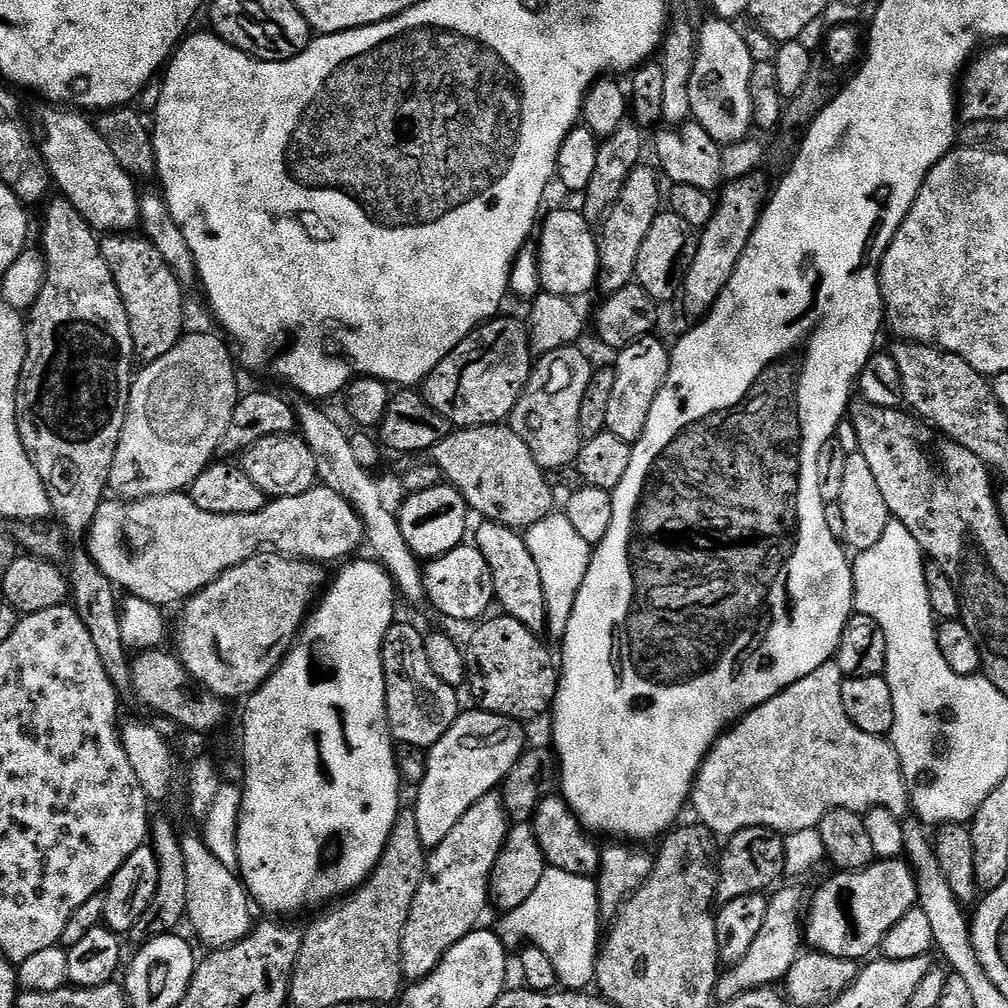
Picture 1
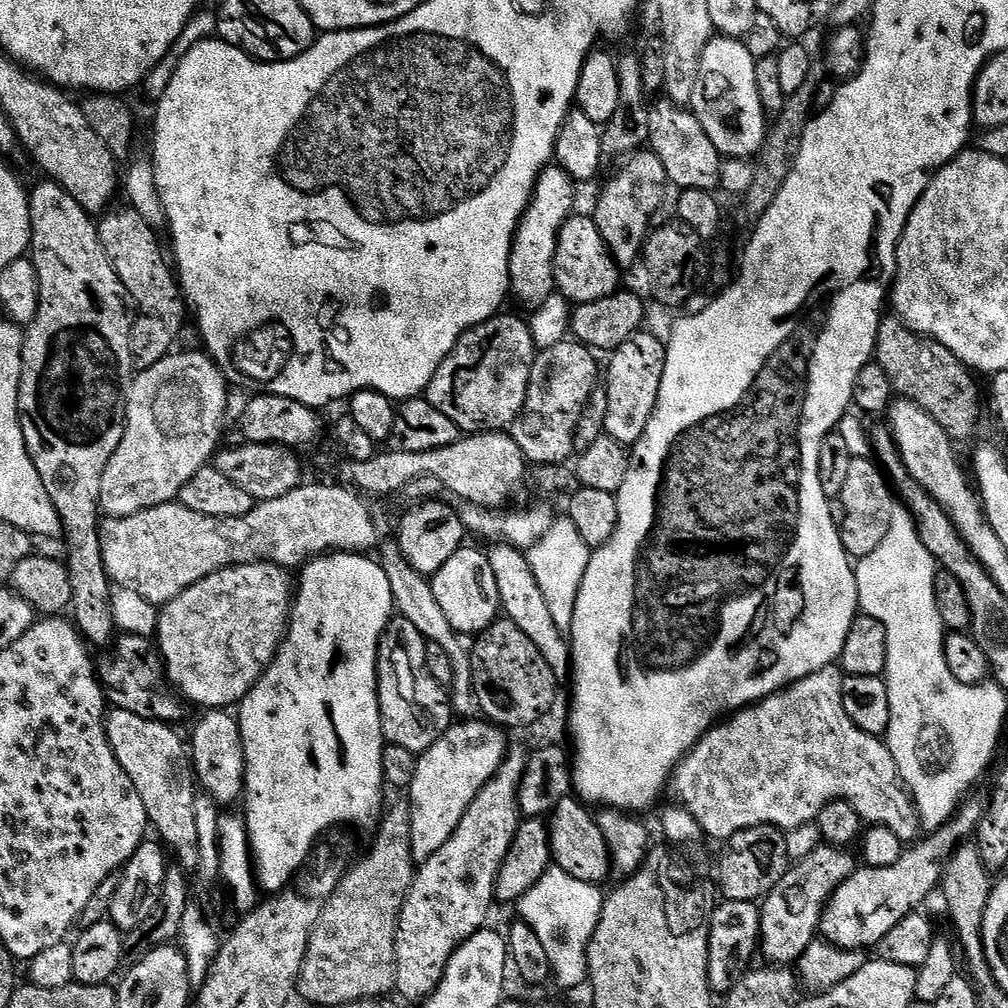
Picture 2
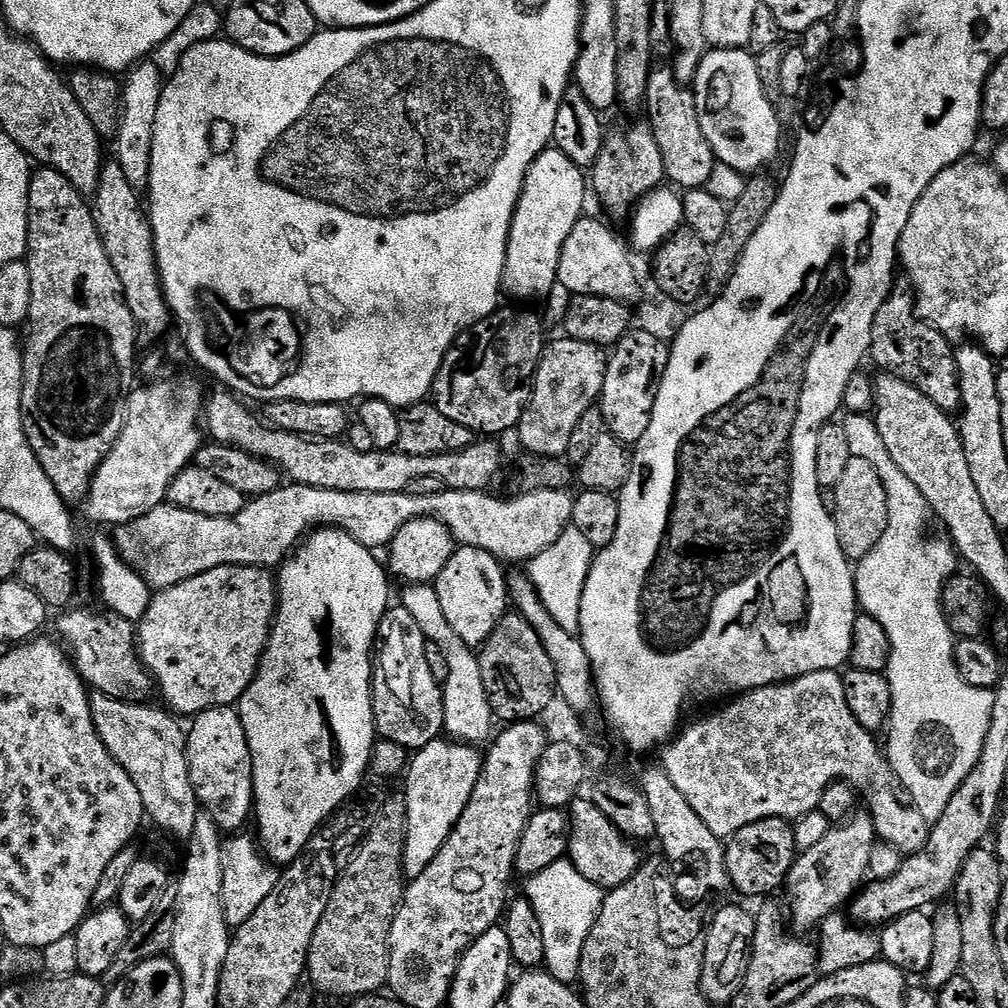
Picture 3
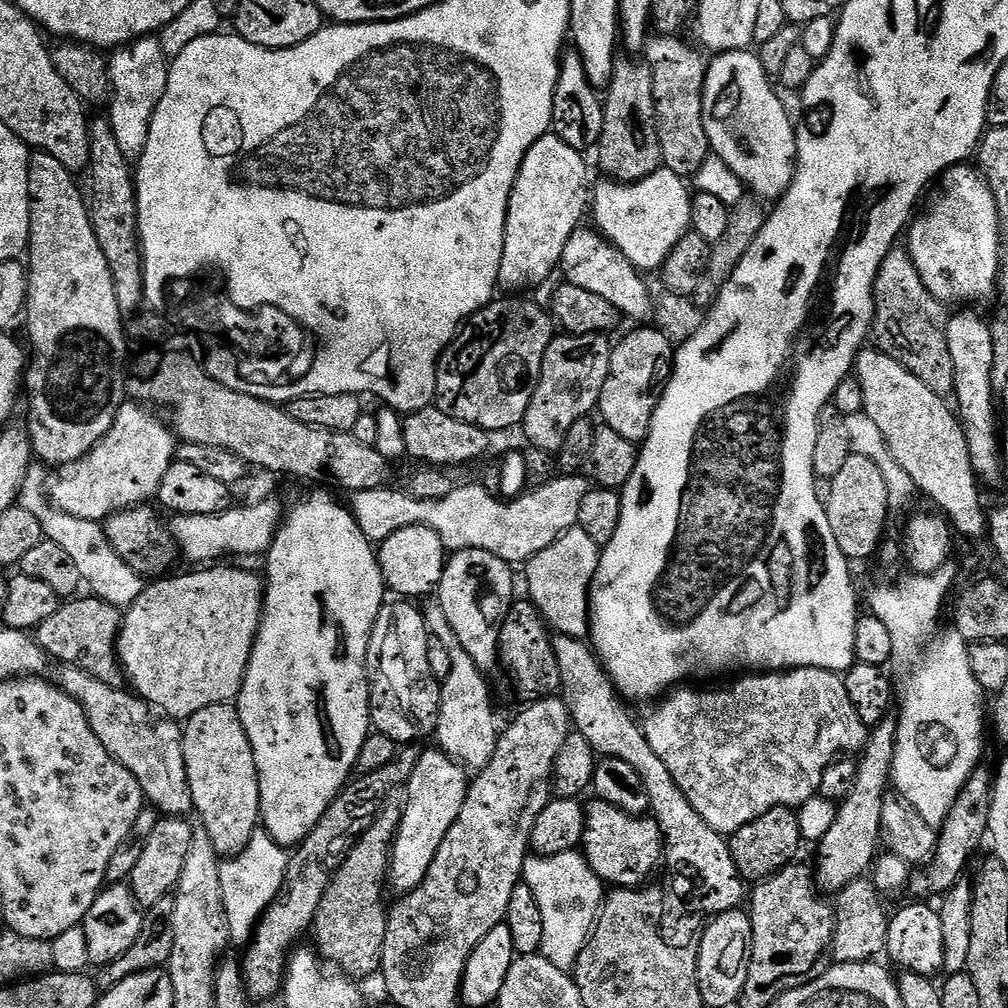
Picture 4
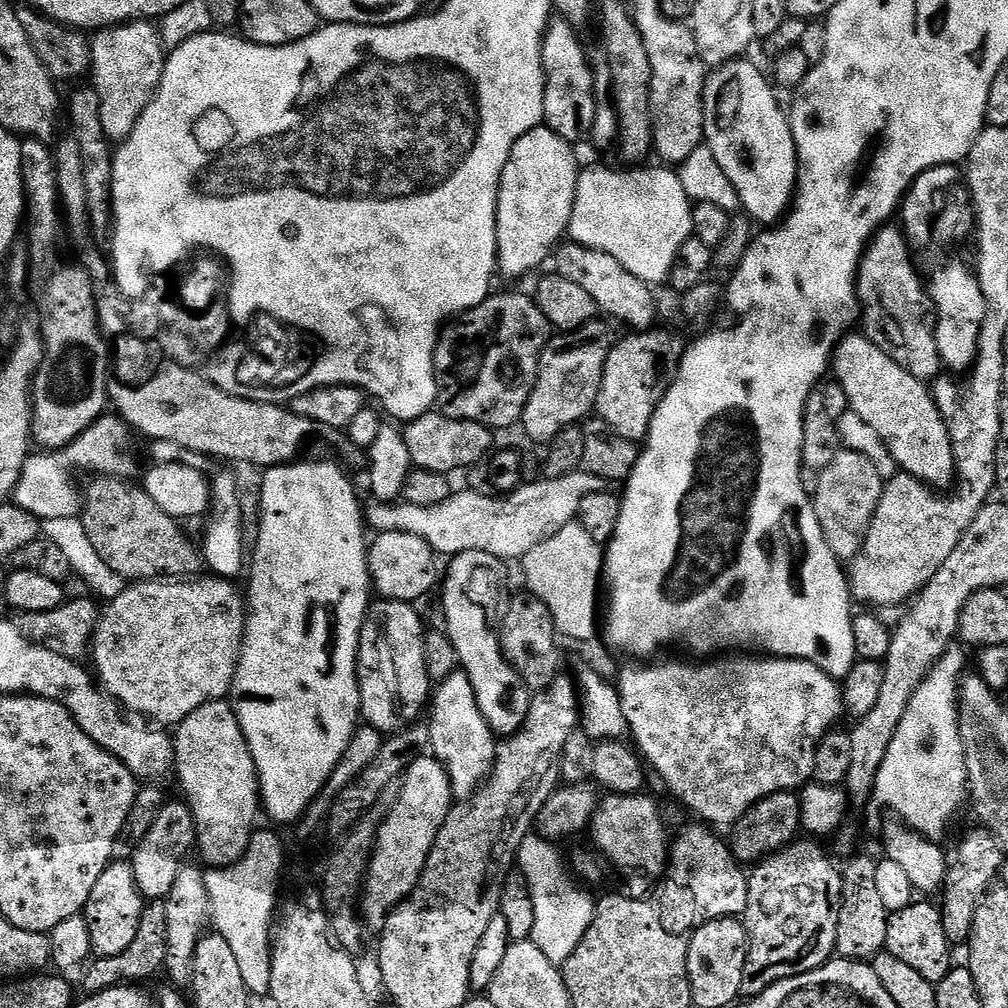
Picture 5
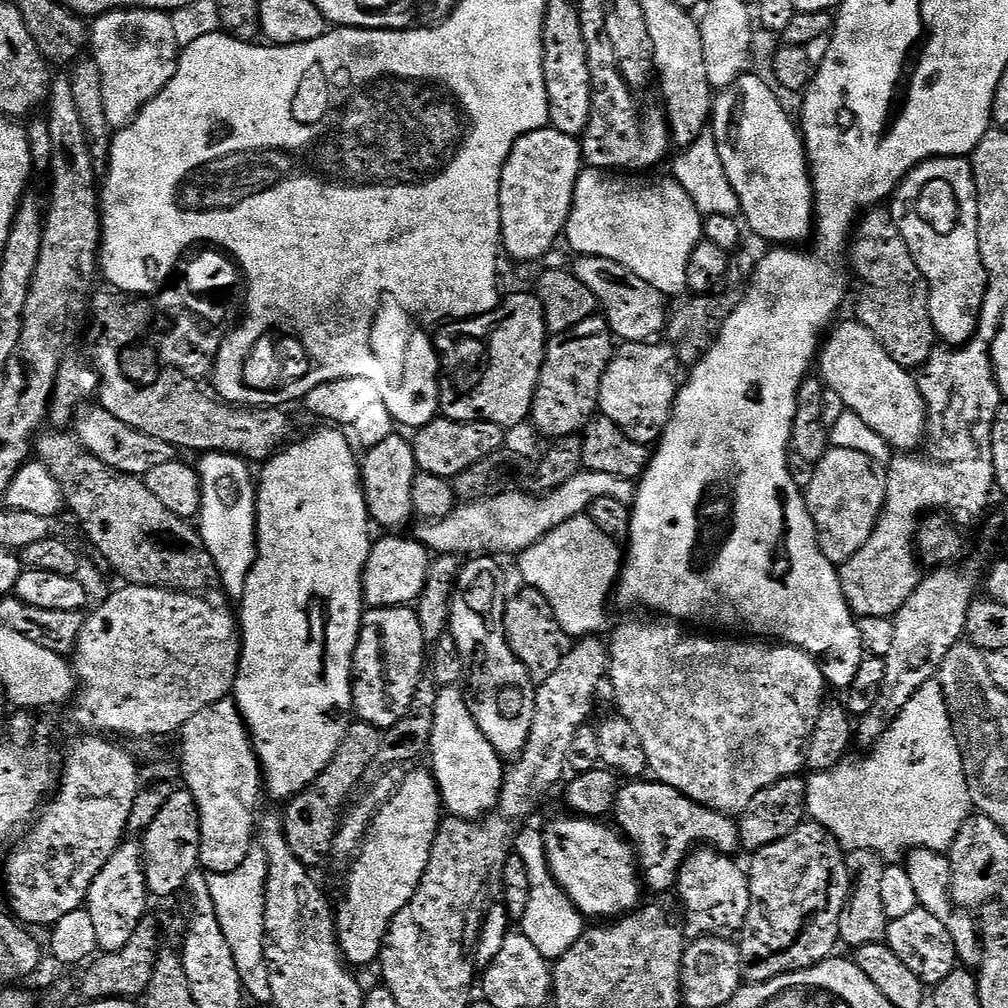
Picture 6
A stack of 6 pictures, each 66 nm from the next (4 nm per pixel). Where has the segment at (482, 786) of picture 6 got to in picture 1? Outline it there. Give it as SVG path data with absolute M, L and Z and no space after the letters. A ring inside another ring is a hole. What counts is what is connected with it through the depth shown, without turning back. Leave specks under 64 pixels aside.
M300 402L295 405L296 422L299 435L314 450L314 462L316 463L316 475L323 487L334 490L354 506L359 514L360 520L364 523L364 539L367 547L372 547L371 555L375 557L382 567L391 576L396 591L401 597L404 596L410 603L416 604L419 600L425 599L424 591L424 570L421 561L406 546L406 538L402 538L400 521L397 513L384 508L384 492L380 484L375 480L369 469L358 466L354 459L354 450L350 446L350 436L343 432L326 413L320 409L321 405L316 402Z

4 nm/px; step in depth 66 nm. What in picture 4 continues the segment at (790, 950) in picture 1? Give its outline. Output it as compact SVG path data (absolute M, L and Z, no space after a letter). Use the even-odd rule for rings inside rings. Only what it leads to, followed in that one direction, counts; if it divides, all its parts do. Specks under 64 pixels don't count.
M892 714L871 725L868 740L856 760L854 786L850 786L850 794L839 801L834 826L830 826L830 830L826 830L824 837L815 845L814 875L817 889L821 893L835 894L850 882L861 879L871 869L872 862L878 855L882 844L882 806L892 778L897 727L897 717Z

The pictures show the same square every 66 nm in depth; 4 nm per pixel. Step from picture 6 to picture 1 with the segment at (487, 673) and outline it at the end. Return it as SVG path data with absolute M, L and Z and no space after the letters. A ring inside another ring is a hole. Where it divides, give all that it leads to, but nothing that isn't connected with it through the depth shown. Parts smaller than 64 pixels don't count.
M461 546L445 556L437 556L423 565L424 591L427 603L432 603L444 616L452 620L479 621L488 607L493 607L492 575L486 558L474 546Z

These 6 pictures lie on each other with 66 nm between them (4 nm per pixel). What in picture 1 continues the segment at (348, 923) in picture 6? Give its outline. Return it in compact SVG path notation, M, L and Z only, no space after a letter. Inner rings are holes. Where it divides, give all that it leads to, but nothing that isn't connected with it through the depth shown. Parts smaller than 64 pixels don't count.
M461 711L454 726L450 726L440 741L427 749L426 774L415 789L414 805L418 834L426 850L439 846L442 838L458 826L458 818L462 818L470 806L474 806L483 796L493 795L526 751L525 725L521 721L493 712L475 711Z

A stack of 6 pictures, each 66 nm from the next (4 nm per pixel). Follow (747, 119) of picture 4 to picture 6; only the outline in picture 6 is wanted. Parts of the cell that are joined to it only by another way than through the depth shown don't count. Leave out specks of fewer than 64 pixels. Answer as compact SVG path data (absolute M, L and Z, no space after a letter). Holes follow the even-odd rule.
M752 75L740 76L715 97L710 131L718 146L718 158L722 158L722 170L726 170L726 178L730 178L730 186L734 186L734 194L738 194L740 199L742 220L747 231L760 235L772 246L796 246L799 240L807 236L809 239L814 232L810 165L801 133L793 117L792 120L788 117L783 102L776 97L777 89L767 79L764 81L762 77Z

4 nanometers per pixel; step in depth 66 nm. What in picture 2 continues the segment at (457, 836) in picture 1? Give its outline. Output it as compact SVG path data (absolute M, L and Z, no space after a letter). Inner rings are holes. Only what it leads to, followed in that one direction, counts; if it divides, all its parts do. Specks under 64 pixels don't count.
M513 743L504 756L502 766L486 786L470 802L466 814L462 814L462 822L458 822L458 830L450 834L446 846L438 850L429 860L419 865L414 882L408 891L406 902L402 906L400 926L396 929L396 986L395 991L405 1001L423 1002L442 982L442 974L458 946L466 942L475 932L481 931L488 920L488 911L496 900L496 879L498 870L506 858L506 850L510 850L510 842L514 842L514 834L522 819L520 810L520 783L528 765L529 753L524 752L520 744Z

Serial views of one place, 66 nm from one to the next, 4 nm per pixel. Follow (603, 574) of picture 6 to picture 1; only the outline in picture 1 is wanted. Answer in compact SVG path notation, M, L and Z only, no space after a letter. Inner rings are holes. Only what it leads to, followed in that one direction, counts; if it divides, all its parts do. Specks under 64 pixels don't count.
M551 514L543 518L527 529L526 539L528 549L534 554L538 574L542 574L542 590L546 594L548 607L547 635L552 635L556 642L563 641L566 626L570 626L570 614L574 614L578 590L582 590L586 570L592 561L593 545L586 543L574 531L574 526L570 526L570 518L563 514Z

